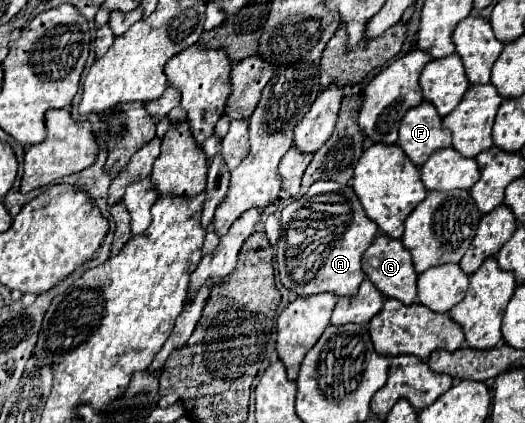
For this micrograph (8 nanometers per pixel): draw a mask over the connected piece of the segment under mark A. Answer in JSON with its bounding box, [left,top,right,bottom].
[276,182,378,296]

